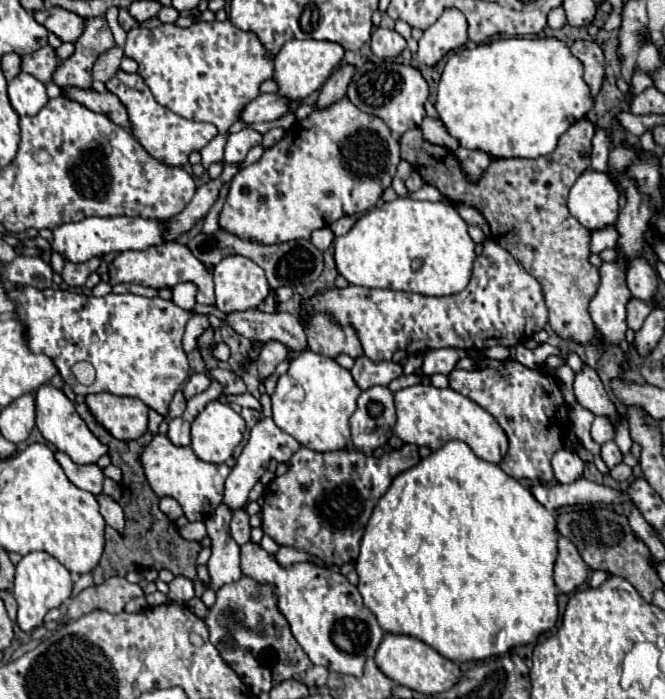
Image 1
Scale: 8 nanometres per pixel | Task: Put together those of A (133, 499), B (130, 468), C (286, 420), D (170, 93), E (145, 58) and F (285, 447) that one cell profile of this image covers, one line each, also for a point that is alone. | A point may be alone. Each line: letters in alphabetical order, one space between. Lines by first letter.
A B
C
D E
F

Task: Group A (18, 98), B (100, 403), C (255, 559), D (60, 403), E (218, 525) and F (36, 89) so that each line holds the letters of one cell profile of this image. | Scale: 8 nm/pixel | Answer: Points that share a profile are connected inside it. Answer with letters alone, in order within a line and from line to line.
A F
B
C
D
E

